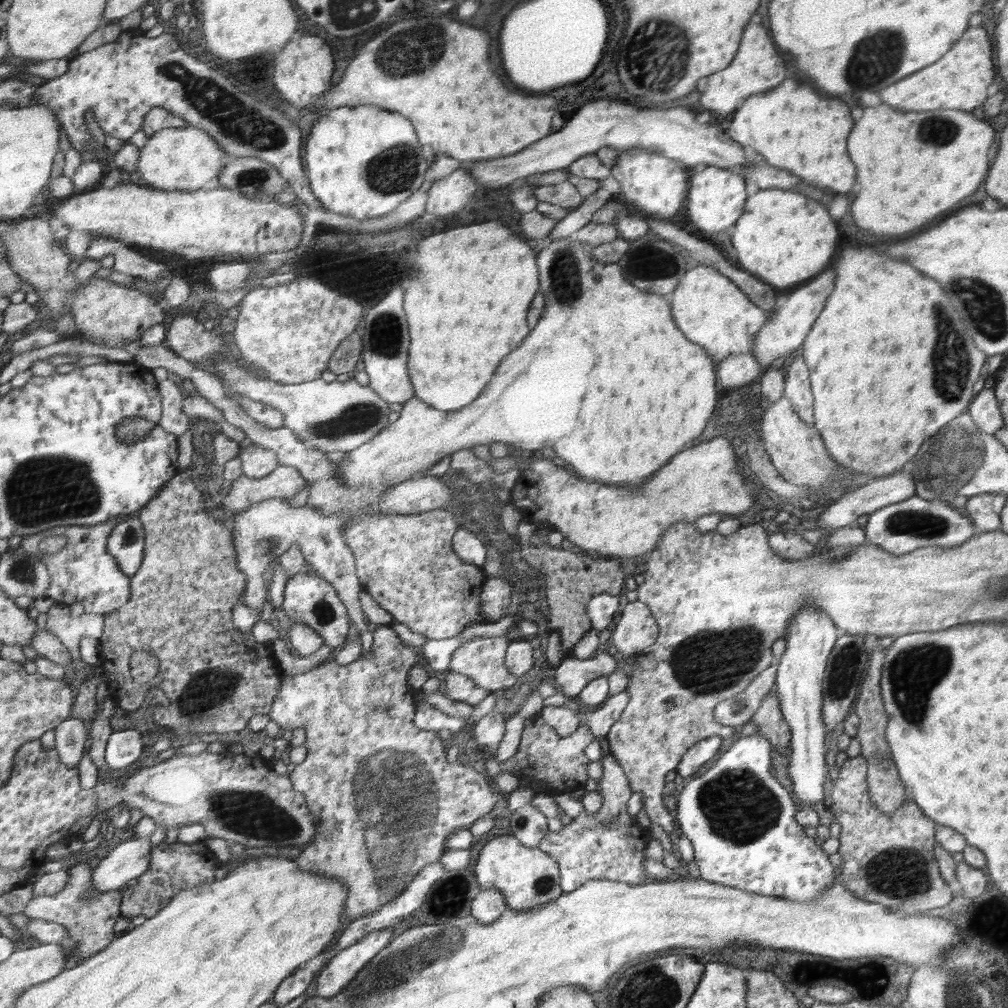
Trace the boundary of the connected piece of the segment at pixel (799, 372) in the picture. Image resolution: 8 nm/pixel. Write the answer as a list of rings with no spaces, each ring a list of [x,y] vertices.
[[[799,355],[794,357],[788,369],[783,395],[789,397],[793,408],[800,414],[801,419],[806,421],[806,424],[812,425],[815,422],[815,417],[809,367],[805,363],[804,357]]]

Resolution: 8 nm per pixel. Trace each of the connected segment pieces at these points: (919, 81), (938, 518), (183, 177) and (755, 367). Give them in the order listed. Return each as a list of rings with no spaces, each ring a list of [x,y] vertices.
[[[970,26],[970,32],[966,32],[966,36],[962,36],[962,40],[958,40],[958,44],[954,44],[954,48],[942,60],[938,60],[938,64],[915,72],[914,76],[908,75],[886,88],[886,92],[882,92],[882,104],[906,111],[972,110],[988,98],[988,86],[992,84],[994,74],[988,34],[980,26]]]
[[[912,496],[906,500],[876,509],[868,518],[866,542],[878,544],[894,556],[902,556],[924,547],[960,547],[974,535],[974,525],[969,517],[964,517],[952,504],[938,500],[926,500]]]
[[[189,125],[168,128],[148,135],[146,145],[140,149],[136,172],[148,186],[165,191],[197,191],[204,184],[220,178],[230,155],[202,128]]]
[[[752,353],[728,355],[718,365],[718,380],[724,390],[733,392],[748,382],[759,380],[765,368]]]

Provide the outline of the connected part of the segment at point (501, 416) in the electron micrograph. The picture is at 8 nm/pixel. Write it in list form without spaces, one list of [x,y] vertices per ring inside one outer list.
[[[568,238],[556,239],[546,246],[540,247],[538,270],[540,270],[540,292],[543,294],[546,304],[544,314],[540,316],[534,332],[530,332],[530,340],[526,340],[526,344],[522,344],[522,348],[518,348],[518,352],[514,352],[514,356],[510,356],[510,360],[506,360],[506,364],[502,364],[502,368],[498,368],[498,376],[494,376],[494,384],[490,384],[490,388],[485,388],[486,392],[482,391],[481,396],[470,403],[468,407],[458,411],[438,410],[416,396],[403,403],[400,416],[395,422],[390,423],[389,427],[384,428],[370,442],[358,447],[356,451],[348,453],[348,457],[344,457],[344,460],[338,463],[338,473],[341,474],[342,481],[346,481],[346,485],[350,485],[354,489],[360,485],[368,485],[374,489],[382,485],[390,485],[390,483],[418,479],[420,473],[433,468],[441,458],[452,455],[461,448],[483,444],[496,448],[500,443],[507,442],[523,448],[529,454],[539,454],[541,448],[550,446],[556,455],[565,461],[566,467],[572,468],[572,471],[578,476],[596,483],[634,490],[634,488],[644,487],[654,474],[657,474],[682,453],[688,442],[692,442],[694,438],[698,438],[702,434],[708,418],[712,416],[712,412],[716,408],[716,398],[718,398],[714,364],[712,364],[712,358],[704,352],[704,347],[691,341],[676,326],[677,323],[672,320],[672,312],[670,312],[672,304],[667,298],[661,294],[638,290],[630,282],[624,280],[621,266],[618,263],[598,262],[592,256],[588,245],[576,240],[571,241]]]

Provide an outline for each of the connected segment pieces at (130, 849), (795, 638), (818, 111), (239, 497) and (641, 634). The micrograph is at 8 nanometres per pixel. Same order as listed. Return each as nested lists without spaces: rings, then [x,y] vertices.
[[[143,816],[133,828],[134,839],[129,838],[123,843],[117,841],[109,849],[94,873],[97,892],[121,890],[128,880],[146,872],[152,854],[149,838],[157,826],[152,818]]]
[[[804,607],[793,616],[788,632],[784,636],[786,649],[778,660],[775,692],[780,701],[780,710],[789,724],[791,748],[789,757],[789,776],[793,782],[792,791],[802,800],[802,804],[813,808],[822,802],[824,788],[822,782],[826,778],[826,760],[824,760],[824,695],[823,680],[829,655],[840,638],[837,625],[822,609]]]
[[[786,80],[782,88],[774,92],[764,92],[762,96],[752,96],[746,104],[734,111],[732,123],[728,126],[728,136],[738,141],[743,147],[751,146],[766,159],[768,164],[784,168],[799,176],[808,184],[814,185],[826,193],[846,194],[856,180],[856,165],[847,151],[847,138],[854,126],[850,110],[844,102],[820,96],[812,86],[798,86],[794,80]]]
[[[278,466],[261,479],[248,478],[242,474],[238,480],[225,487],[221,508],[238,513],[268,498],[292,498],[304,490],[307,483],[296,468],[288,466]]]
[[[636,600],[624,606],[611,641],[618,652],[632,655],[654,644],[658,633],[659,626],[649,606]]]

